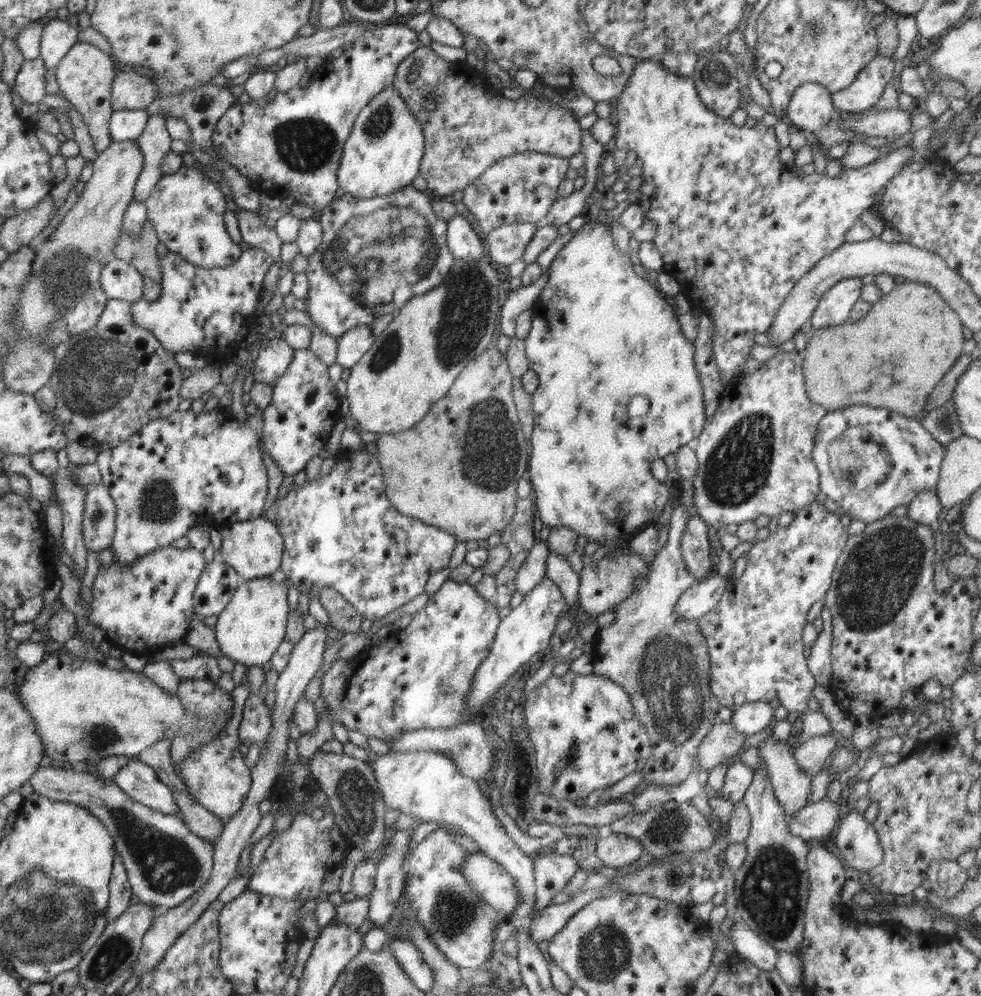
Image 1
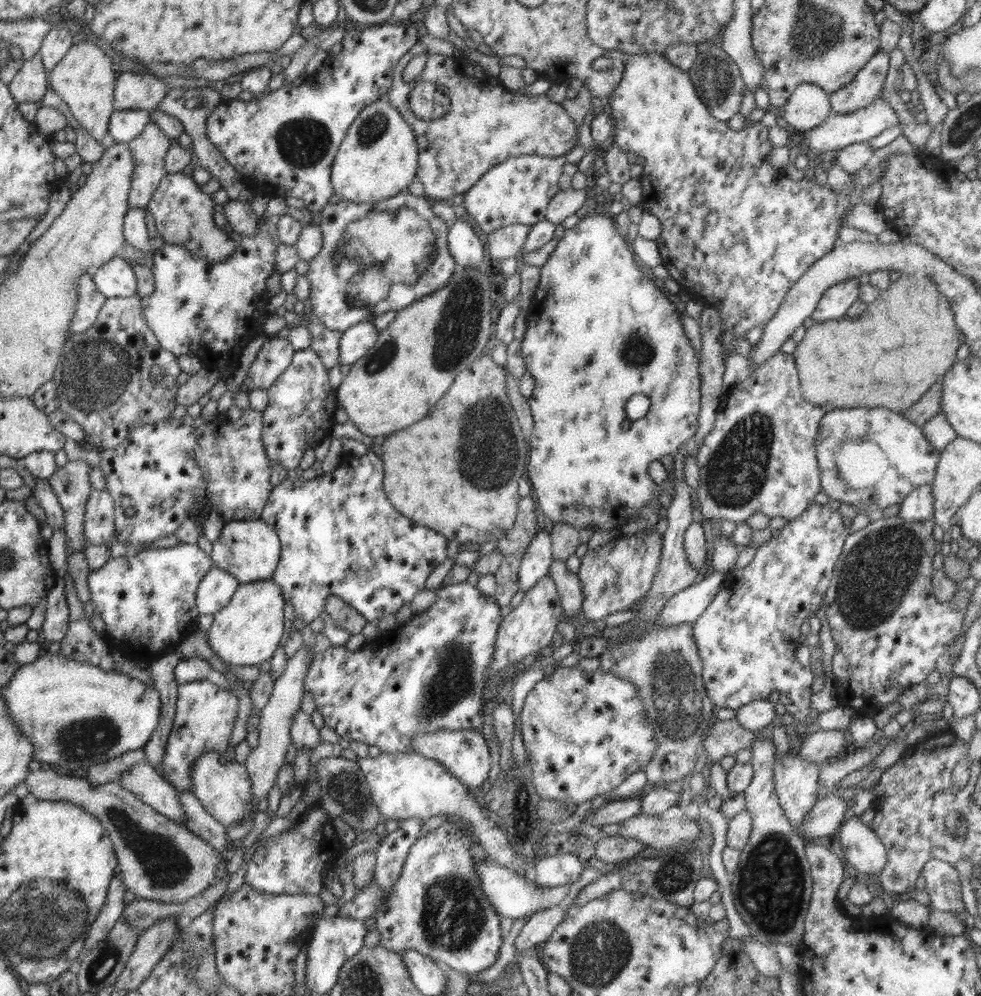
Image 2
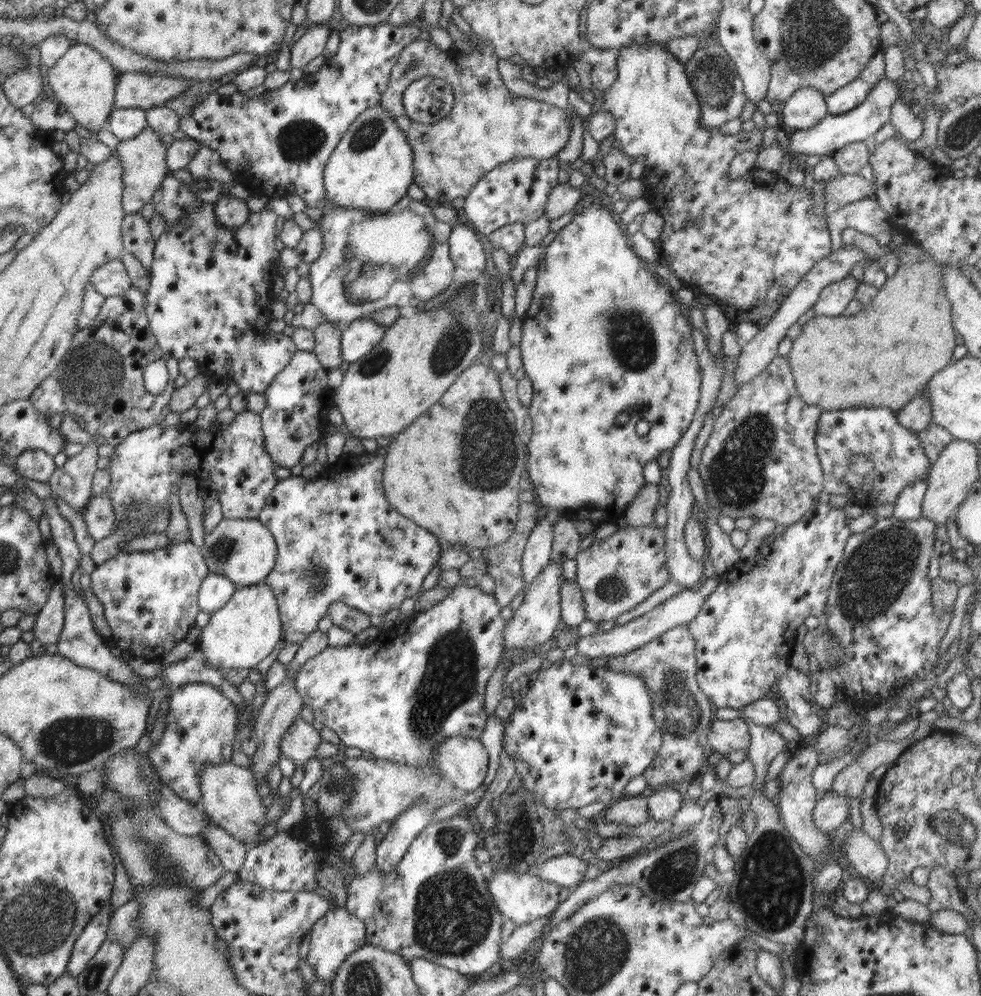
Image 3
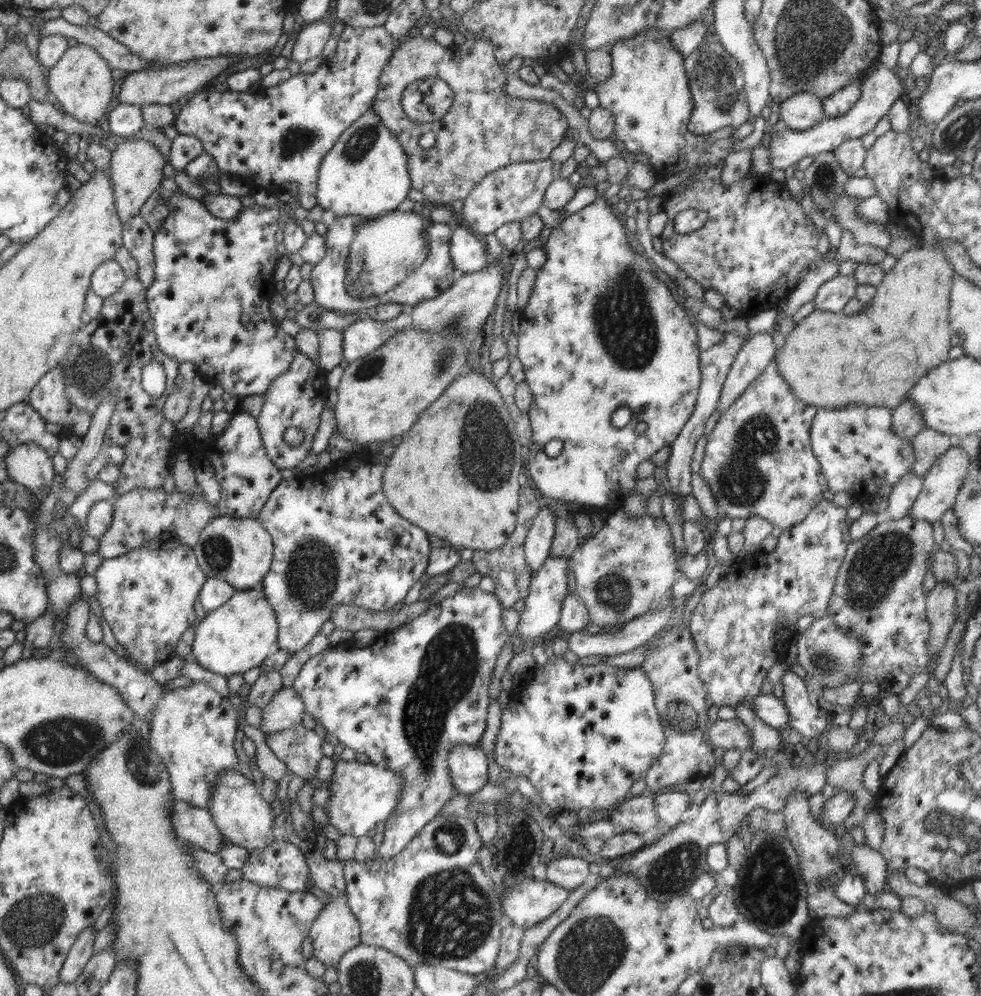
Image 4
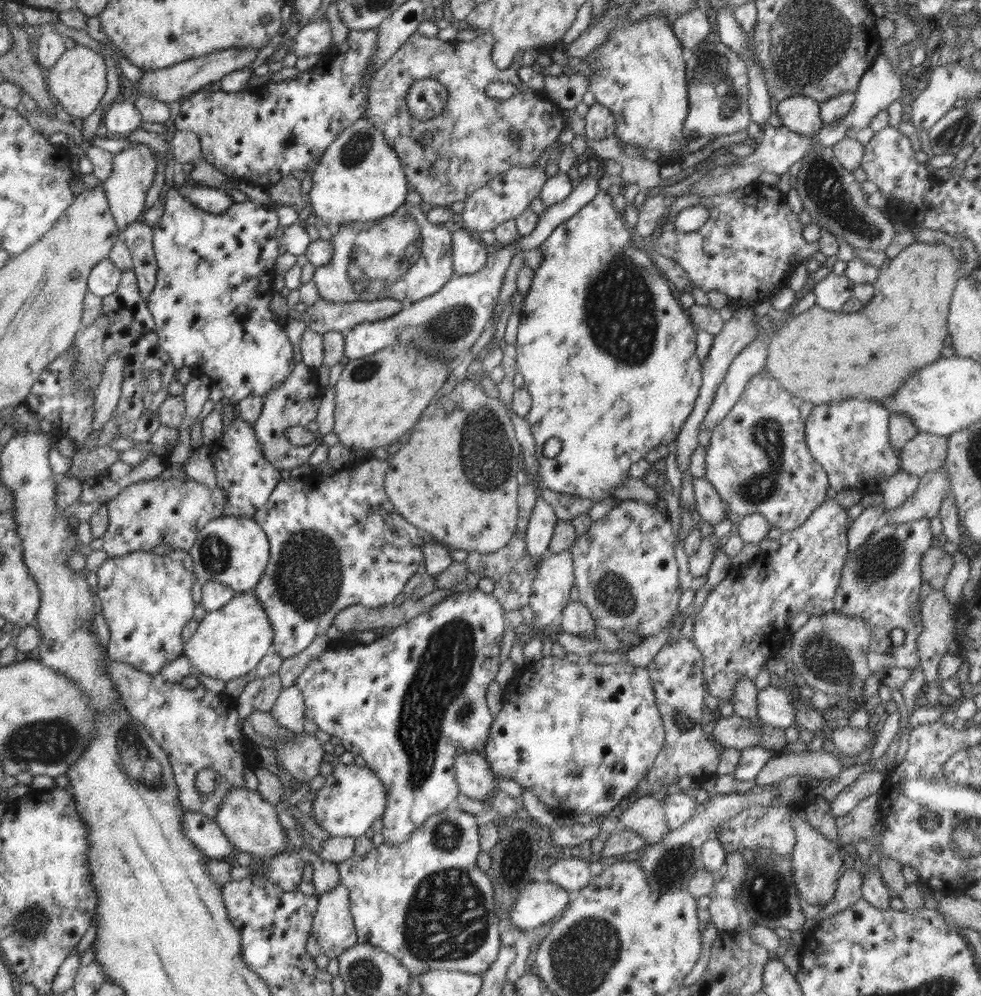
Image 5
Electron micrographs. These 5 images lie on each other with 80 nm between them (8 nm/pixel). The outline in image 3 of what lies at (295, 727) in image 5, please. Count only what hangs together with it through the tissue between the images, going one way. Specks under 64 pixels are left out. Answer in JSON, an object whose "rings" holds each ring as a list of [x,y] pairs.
{"rings":[[[295,678],[285,679],[276,685],[272,691],[268,693],[268,698],[264,706],[260,710],[258,719],[255,720],[255,736],[254,740],[257,743],[257,749],[252,756],[252,770],[254,776],[258,775],[267,781],[269,770],[272,765],[278,765],[281,754],[281,740],[288,727],[294,724],[294,721],[300,716],[302,711],[303,702],[298,695],[295,687]]]}

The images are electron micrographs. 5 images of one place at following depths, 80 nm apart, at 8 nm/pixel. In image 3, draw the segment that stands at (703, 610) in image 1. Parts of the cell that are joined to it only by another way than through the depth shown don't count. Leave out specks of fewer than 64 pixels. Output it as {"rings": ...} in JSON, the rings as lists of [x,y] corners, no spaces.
{"rings":[[[716,574],[706,580],[705,584],[699,590],[684,589],[682,592],[676,594],[676,596],[662,602],[658,607],[650,610],[650,612],[646,612],[646,614],[624,626],[615,626],[613,630],[604,632],[604,634],[595,633],[584,637],[580,636],[578,642],[576,642],[577,657],[585,656],[587,659],[600,658],[600,656],[620,657],[627,652],[632,652],[639,646],[647,644],[654,640],[654,638],[660,637],[662,634],[670,631],[670,628],[676,628],[679,625],[686,625],[692,622],[698,611],[700,611],[700,608],[702,608],[702,604],[706,602],[706,598],[717,587],[718,575]]]}

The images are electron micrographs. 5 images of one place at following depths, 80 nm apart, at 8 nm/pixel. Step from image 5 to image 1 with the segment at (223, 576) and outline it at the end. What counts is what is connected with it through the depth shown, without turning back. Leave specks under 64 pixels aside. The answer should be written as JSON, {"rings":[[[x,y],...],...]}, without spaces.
{"rings":[[[264,516],[221,528],[222,545],[217,559],[226,562],[242,580],[270,577],[282,564],[283,538],[276,525]]]}

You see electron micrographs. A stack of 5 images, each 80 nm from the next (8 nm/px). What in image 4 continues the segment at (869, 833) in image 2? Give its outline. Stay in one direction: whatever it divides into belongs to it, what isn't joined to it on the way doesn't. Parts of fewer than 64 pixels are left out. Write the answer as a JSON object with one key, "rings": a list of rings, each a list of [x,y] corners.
{"rings":[[[854,844],[851,856],[857,865],[858,874],[863,878],[867,893],[883,892],[888,866],[881,851],[873,850],[868,844]]]}

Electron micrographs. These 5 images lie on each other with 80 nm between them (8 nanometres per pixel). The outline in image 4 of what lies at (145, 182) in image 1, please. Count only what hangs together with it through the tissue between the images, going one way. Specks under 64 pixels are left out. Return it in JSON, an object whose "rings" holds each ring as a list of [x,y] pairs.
{"rings":[[[130,140],[116,146],[116,150],[111,155],[111,165],[109,166],[111,181],[114,189],[114,202],[118,217],[122,223],[142,215],[142,205],[146,199],[156,189],[160,188],[164,178],[163,166],[166,165],[166,159],[161,152],[146,140]]]}

